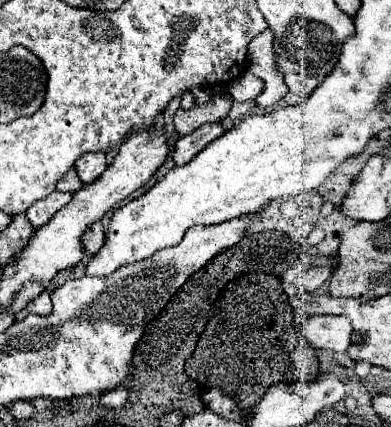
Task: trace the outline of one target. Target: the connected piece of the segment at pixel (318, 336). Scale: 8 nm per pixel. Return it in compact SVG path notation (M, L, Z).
M316 315L302 321L292 321L296 333L306 337L306 341L316 349L330 349L346 353L352 337L352 325L348 317L338 315Z

